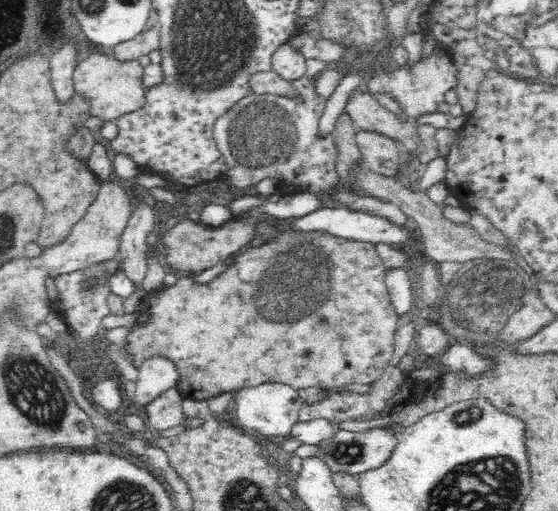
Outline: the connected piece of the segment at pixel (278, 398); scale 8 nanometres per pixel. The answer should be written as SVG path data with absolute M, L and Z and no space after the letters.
M260 383L258 386L235 391L234 402L238 428L264 442L290 438L292 427L299 421L299 410L304 405L298 391L286 383Z

